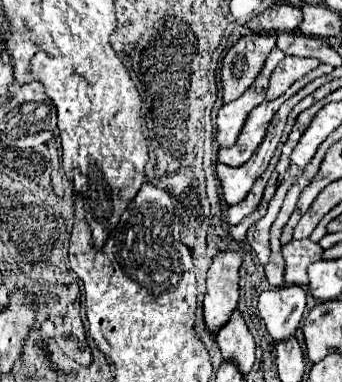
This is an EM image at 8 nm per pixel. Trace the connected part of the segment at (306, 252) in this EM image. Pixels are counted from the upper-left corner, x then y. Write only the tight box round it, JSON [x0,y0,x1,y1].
[282,239,322,285]

